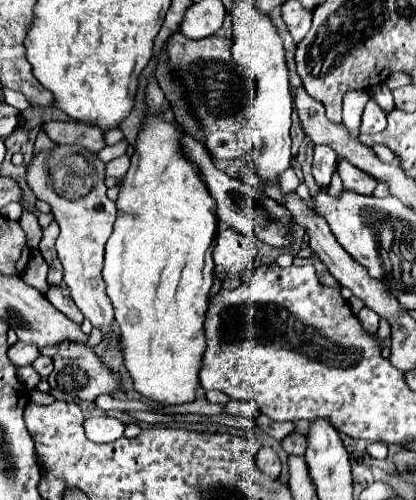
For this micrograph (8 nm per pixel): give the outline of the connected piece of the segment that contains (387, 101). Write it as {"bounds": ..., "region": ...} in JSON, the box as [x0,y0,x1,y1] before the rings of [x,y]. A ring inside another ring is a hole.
{"bounds":[370,83,394,113],"region":[[[386,83],[372,87],[370,89],[370,99],[374,99],[386,113],[390,113],[394,109],[394,101],[392,101],[392,91],[386,87]]]}

